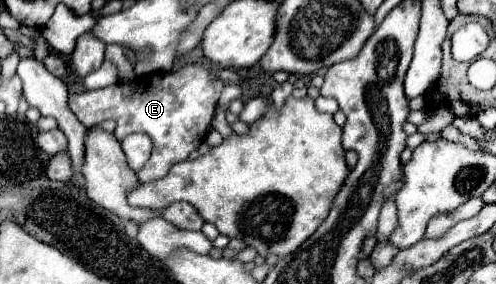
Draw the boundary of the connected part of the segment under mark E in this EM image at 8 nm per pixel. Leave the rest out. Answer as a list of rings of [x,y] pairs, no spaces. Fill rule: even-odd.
[[[189,63],[177,71],[161,71],[147,77],[137,77],[133,83],[115,83],[95,91],[69,95],[69,109],[83,125],[97,125],[113,119],[117,123],[115,137],[121,142],[129,133],[147,133],[153,141],[151,159],[137,173],[141,183],[165,177],[171,165],[185,161],[207,137],[211,119],[225,81],[217,79],[207,67]]]

